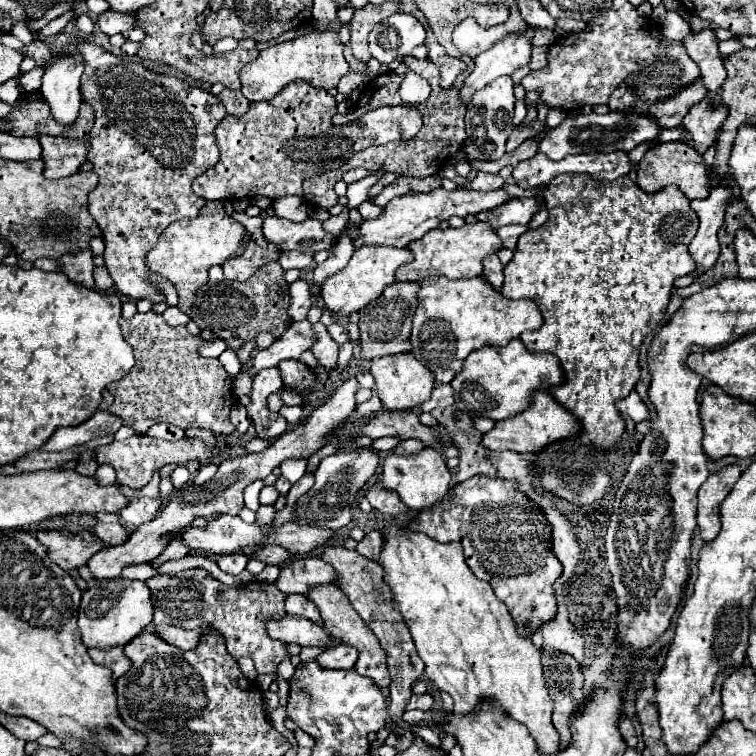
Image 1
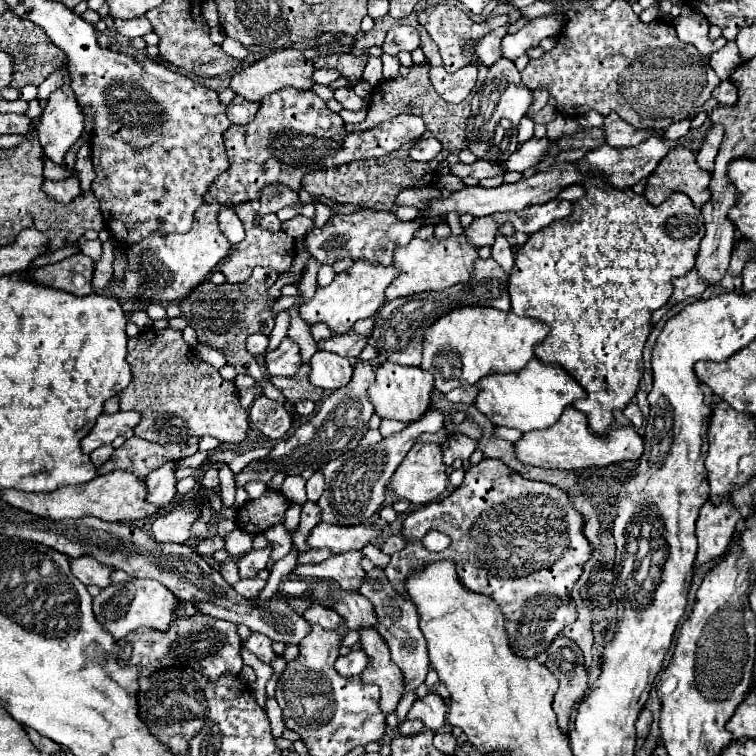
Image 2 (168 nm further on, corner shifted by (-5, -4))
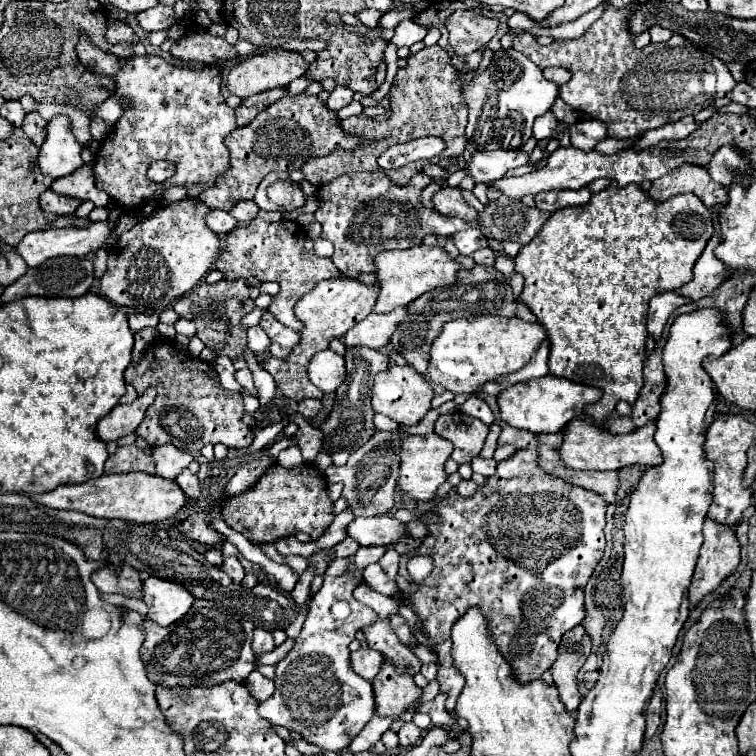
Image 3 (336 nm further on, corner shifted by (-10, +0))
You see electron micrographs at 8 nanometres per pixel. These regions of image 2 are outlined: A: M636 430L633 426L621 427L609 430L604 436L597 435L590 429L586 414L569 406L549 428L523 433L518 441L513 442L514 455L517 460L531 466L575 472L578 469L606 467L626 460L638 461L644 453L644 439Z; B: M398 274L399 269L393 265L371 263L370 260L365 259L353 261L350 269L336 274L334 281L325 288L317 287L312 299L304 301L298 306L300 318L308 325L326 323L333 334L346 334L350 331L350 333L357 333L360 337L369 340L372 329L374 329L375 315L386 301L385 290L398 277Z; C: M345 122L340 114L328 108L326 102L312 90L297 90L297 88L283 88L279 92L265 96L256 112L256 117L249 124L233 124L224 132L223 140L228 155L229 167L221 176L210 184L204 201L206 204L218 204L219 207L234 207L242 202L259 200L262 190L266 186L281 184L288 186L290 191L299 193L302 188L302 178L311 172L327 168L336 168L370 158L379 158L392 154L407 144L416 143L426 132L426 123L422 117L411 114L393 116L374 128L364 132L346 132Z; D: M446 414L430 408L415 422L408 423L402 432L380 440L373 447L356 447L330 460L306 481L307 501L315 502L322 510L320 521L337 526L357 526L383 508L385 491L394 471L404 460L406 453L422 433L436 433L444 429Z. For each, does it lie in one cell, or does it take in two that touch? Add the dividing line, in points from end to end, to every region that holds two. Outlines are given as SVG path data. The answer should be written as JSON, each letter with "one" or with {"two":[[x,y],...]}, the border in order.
{"A":"one","B":{"two":[[374,317],[359,319],[349,330]]},"C":"one","D":{"two":[[323,469],[322,475],[325,479],[325,484],[316,502]]}}

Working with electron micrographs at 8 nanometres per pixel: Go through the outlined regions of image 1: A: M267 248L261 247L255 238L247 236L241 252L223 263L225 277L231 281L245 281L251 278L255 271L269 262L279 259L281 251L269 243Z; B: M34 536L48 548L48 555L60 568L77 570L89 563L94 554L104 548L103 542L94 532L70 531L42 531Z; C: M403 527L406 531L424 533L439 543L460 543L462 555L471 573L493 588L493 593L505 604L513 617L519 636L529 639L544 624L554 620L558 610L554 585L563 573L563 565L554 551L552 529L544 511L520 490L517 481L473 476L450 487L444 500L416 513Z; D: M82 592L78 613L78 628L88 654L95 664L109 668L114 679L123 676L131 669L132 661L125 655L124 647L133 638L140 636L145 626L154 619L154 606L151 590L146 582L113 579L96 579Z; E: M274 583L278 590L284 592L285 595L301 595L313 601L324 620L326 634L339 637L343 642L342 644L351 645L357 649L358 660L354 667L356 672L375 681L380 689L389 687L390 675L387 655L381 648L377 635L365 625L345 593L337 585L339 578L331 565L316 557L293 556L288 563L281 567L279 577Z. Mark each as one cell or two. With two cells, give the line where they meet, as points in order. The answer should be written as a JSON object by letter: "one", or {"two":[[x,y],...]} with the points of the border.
{"A":"one","B":"one","C":"one","D":{"two":[[123,647],[121,645],[110,645],[104,648],[93,646],[88,649]]},"E":{"two":[[337,585],[316,586],[305,596]]}}

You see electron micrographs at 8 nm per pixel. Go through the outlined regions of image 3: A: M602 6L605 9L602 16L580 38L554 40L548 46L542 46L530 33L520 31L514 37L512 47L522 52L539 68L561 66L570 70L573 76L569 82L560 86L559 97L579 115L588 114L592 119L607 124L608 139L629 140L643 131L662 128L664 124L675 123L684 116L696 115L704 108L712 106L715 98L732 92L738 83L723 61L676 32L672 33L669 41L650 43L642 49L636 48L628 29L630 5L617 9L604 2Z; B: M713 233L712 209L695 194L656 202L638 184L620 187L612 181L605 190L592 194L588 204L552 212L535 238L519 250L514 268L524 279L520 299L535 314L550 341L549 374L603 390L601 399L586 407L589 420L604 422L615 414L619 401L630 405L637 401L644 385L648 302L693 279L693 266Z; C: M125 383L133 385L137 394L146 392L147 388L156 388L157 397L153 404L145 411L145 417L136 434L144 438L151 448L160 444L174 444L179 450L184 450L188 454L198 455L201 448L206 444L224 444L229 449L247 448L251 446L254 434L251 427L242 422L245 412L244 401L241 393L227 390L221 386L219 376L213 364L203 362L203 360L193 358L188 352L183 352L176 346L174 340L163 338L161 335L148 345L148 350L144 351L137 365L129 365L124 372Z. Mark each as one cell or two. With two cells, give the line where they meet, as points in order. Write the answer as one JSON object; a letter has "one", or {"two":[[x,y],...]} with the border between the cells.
{"A":"one","B":"one","C":"one"}

